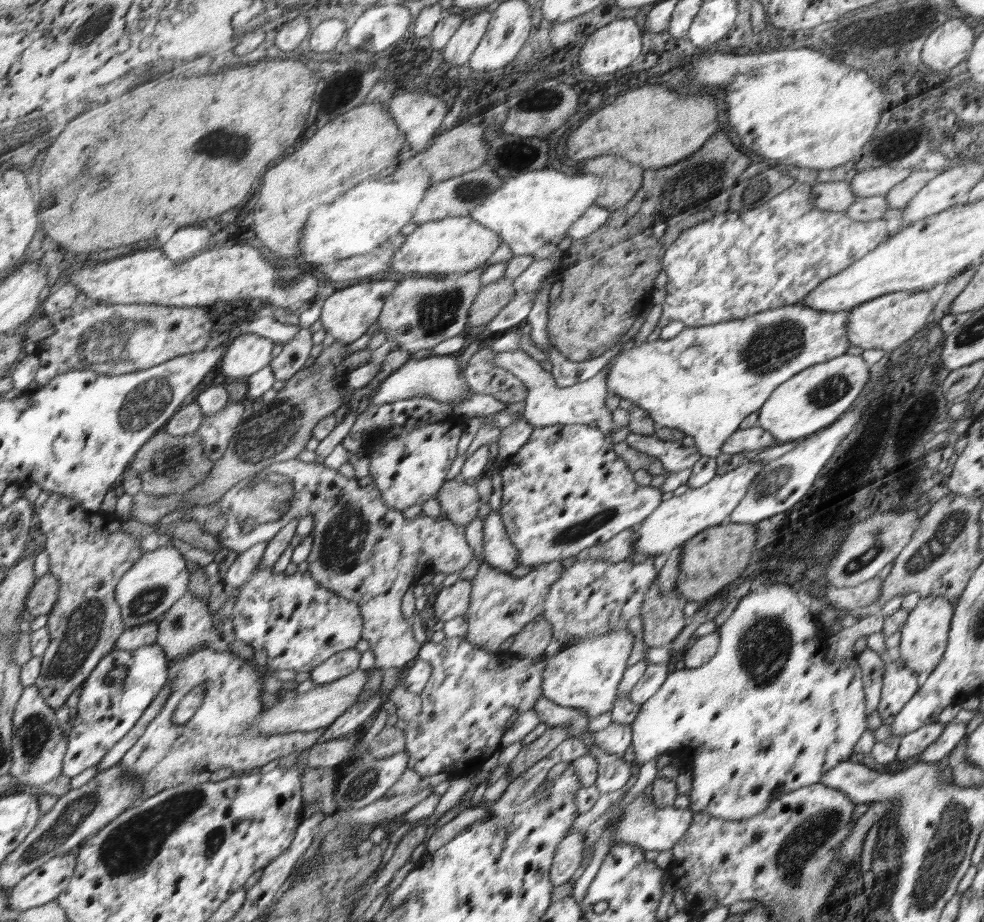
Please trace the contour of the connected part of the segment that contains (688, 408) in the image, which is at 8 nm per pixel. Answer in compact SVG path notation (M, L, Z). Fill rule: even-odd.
M794 304L765 311L744 319L702 327L686 327L670 340L658 338L626 352L617 352L608 360L607 391L630 399L644 409L654 423L654 430L677 428L692 436L700 456L718 458L723 444L739 430L748 415L756 414L770 394L800 371L834 359L853 350L847 337L850 313L825 312Z

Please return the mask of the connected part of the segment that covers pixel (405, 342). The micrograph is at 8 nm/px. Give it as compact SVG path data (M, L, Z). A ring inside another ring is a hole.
M476 268L469 272L454 272L440 278L430 276L410 276L398 282L397 287L388 296L382 309L376 333L384 332L387 340L394 340L395 348L406 350L408 353L415 353L423 348L432 349L447 338L458 336L466 324L468 325L469 311L475 296L481 290L481 279L483 268Z

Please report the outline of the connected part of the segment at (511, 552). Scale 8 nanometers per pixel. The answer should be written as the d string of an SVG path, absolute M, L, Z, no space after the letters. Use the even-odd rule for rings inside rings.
M493 508L483 519L484 548L481 560L497 567L500 571L511 573L518 562L518 551L507 536L502 514Z

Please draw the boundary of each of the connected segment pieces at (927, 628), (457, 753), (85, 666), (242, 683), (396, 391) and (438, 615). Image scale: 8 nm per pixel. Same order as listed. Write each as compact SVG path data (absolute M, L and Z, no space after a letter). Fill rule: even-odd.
M928 596L920 598L917 606L908 614L901 628L899 651L904 664L920 678L934 671L936 664L942 660L948 644L953 612L952 602L947 597Z
M460 637L445 638L441 642L424 643L423 650L419 654L420 660L430 663L431 675L419 696L422 698L423 710L422 715L415 720L408 721L408 726L405 729L405 752L408 754L407 769L416 771L419 776L423 778L431 777L440 772L447 772L453 775L460 775L460 777L467 777L471 773L482 770L482 764L496 752L496 748L500 748L500 740L506 732L506 724L510 720L512 714L523 714L532 710L535 707L536 700L543 696L543 674L547 668L547 660L545 658L537 657L520 657L514 656L508 652L506 653L492 653L477 649L475 645L470 644L466 639Z
M53 493L43 505L36 508L36 514L41 523L40 532L47 536L44 548L51 554L50 572L62 580L60 600L49 614L48 627L52 633L52 644L44 656L42 674L37 680L40 692L48 704L57 710L68 704L69 697L91 678L100 662L118 648L120 637L128 628L123 608L117 600L117 587L124 575L130 572L147 552L142 550L144 538L137 538L132 532L126 532L122 520L92 530L92 526L96 524L94 522L96 511L88 510L80 499Z
M205 642L192 647L188 653L184 655L184 663L182 668L172 678L174 680L174 689L172 695L168 698L168 703L164 705L162 713L159 715L143 738L126 754L122 760L121 768L124 772L128 772L127 776L132 781L146 781L148 787L143 790L143 800L153 798L162 792L167 792L172 788L179 788L181 785L188 784L189 781L197 780L202 772L216 772L222 768L232 768L236 773L244 770L252 770L256 767L263 767L269 762L281 757L287 757L295 751L304 751L310 749L327 729L320 729L313 733L284 733L276 735L263 735L250 732L252 718L263 715L262 700L260 694L264 692L264 680L273 676L268 674L268 664L262 667L250 662L250 660L242 660L236 654L232 654L230 650L226 652L218 652L214 648L208 647ZM206 684L205 696L197 713L186 724L176 724L174 722L174 714L178 710L178 706L182 704L182 700L198 686Z
M431 355L423 359L410 358L398 370L394 370L382 383L374 383L369 389L375 394L371 395L370 405L382 405L404 400L410 397L432 397L436 401L452 404L464 399L470 392L464 389L464 376L458 366L457 355Z
M461 578L451 586L444 587L436 595L434 608L435 618L445 623L456 616L464 616L470 605L470 591L472 579L462 580Z

